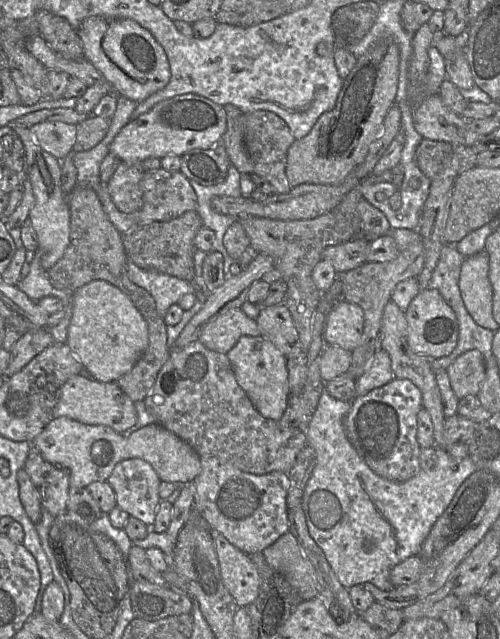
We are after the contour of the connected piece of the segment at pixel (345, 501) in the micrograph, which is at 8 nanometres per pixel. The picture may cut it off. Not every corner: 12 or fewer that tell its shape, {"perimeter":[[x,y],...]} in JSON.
{"perimeter":[[322,391],[301,508],[344,587],[395,588],[476,471],[434,447],[404,482],[346,436]]}

